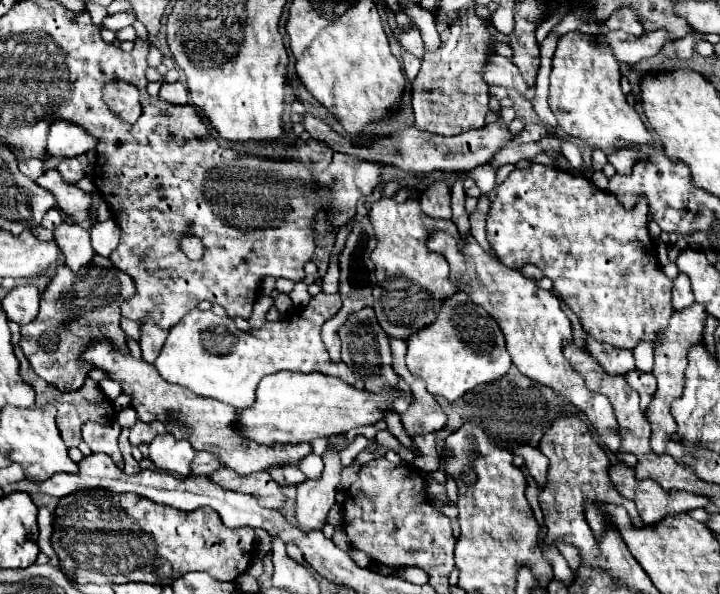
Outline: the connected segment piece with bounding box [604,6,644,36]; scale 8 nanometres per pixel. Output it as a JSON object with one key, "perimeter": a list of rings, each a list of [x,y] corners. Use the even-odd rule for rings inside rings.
{"perimeter":[[[624,6],[624,8],[616,10],[604,24],[610,30],[624,30],[624,32],[630,32],[634,36],[640,36],[644,32],[642,24],[638,22],[638,16],[634,14],[634,10],[630,6]]]}

